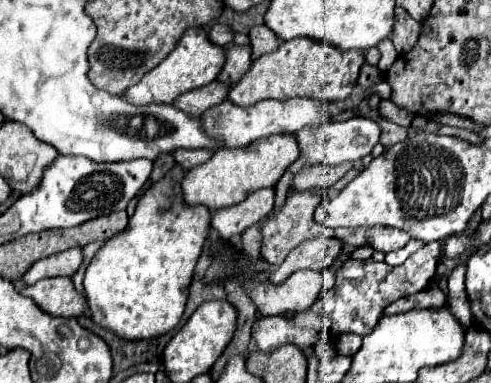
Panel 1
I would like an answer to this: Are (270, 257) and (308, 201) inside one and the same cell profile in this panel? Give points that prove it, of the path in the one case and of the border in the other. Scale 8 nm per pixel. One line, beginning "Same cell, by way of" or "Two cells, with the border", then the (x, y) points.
Same cell, by way of (269, 246), (291, 237)

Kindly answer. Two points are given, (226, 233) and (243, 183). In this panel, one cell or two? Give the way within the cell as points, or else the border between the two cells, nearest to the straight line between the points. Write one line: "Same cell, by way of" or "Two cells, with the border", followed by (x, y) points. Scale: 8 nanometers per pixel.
Two cells, with the border (215, 212), (217, 212), (219, 209), (224, 209), (242, 203), (249, 195), (251, 195), (251, 193), (254, 193), (259, 189), (275, 188)

